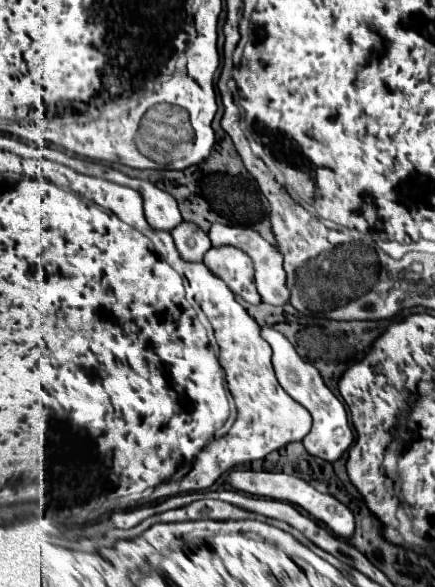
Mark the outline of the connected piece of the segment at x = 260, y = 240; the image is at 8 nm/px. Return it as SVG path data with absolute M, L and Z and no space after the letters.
M213 224L209 230L209 238L211 244L215 248L219 246L235 246L243 252L247 252L255 266L257 266L257 286L259 286L259 294L263 294L263 302L265 304L273 304L273 306L283 306L289 302L291 292L287 288L287 272L283 268L283 254L271 244L267 242L259 232L251 230L251 228L243 228L243 226L225 226L225 224Z

